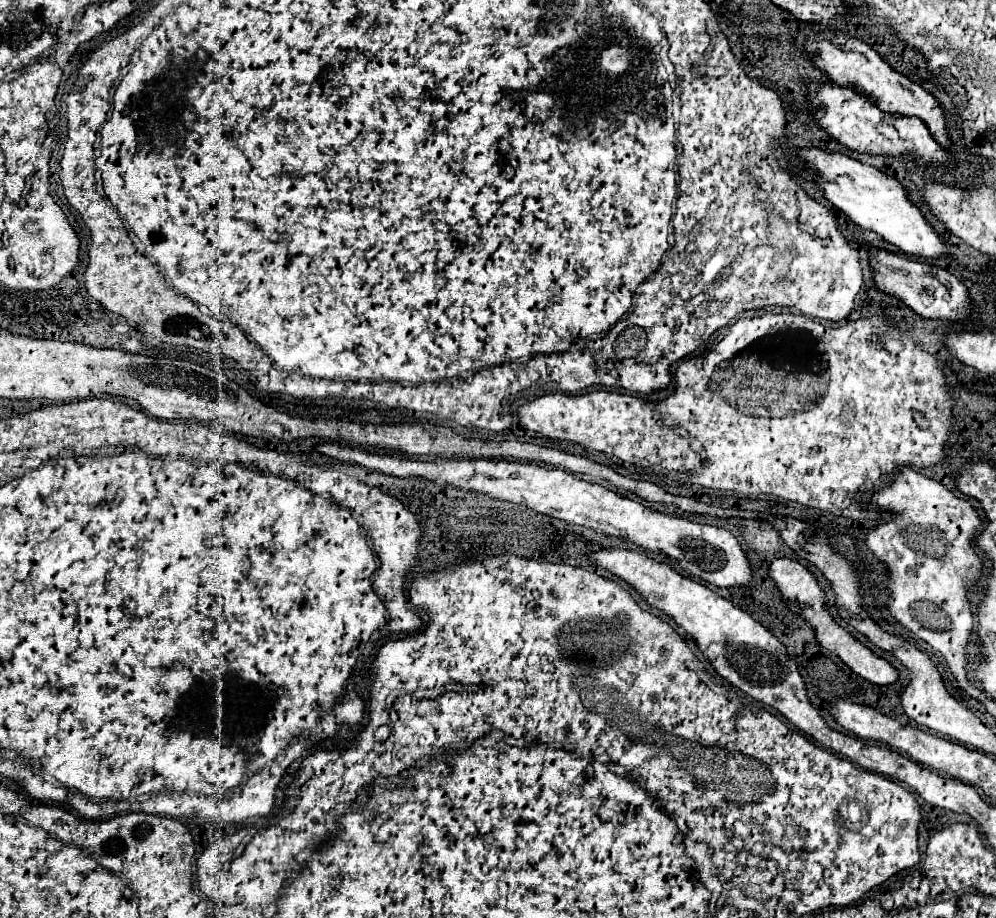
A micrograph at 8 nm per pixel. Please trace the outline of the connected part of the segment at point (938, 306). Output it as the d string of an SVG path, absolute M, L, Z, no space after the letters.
M871 249L869 267L873 273L875 287L889 297L903 301L917 315L927 319L943 319L943 321L963 321L971 313L971 299L967 287L949 271L937 269L923 261L911 261L907 257L889 253L885 249Z

